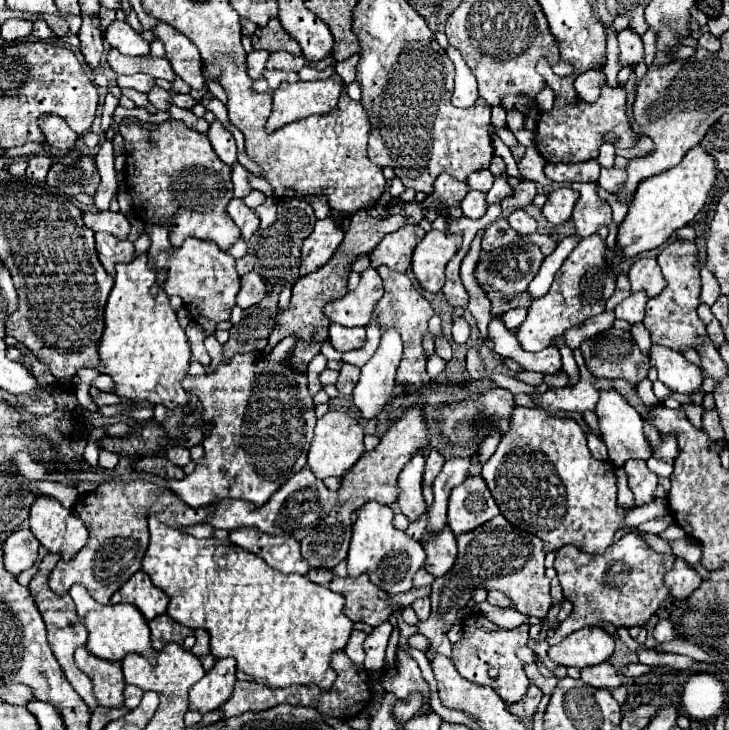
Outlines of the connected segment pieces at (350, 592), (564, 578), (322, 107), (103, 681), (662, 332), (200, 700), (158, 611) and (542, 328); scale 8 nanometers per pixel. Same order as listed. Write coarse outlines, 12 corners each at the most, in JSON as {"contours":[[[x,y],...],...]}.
{"contours":[[[335,577],[345,597],[343,613],[371,627],[403,607],[369,577]],[[625,533],[603,555],[573,545],[553,567],[585,625],[645,625],[669,597],[673,553]],[[339,75],[281,83],[265,129],[273,133],[337,105]],[[77,647],[75,663],[91,679],[101,707],[123,707],[121,663]],[[693,241],[657,261],[667,281],[643,325],[675,351],[705,337],[697,317],[701,265]],[[219,659],[189,689],[189,709],[219,709],[235,685],[235,661]],[[139,571],[111,597],[131,603],[151,621],[169,597]],[[599,235],[581,239],[517,327],[541,351],[605,311],[615,277]]]}

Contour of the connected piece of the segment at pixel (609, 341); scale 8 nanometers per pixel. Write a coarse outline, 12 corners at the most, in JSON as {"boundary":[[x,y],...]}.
{"boundary":[[607,329],[581,343],[595,377],[647,377],[649,357],[629,331]]}

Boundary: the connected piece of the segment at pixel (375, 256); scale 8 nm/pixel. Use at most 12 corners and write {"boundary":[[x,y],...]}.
{"boundary":[[403,225],[353,263],[355,273],[387,265],[407,271],[415,245],[425,237],[419,225]]}

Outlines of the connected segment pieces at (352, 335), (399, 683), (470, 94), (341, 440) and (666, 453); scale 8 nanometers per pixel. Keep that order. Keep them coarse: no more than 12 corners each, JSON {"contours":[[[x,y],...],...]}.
{"contours":[[[331,323],[329,341],[341,353],[365,345],[363,327]],[[397,647],[397,675],[380,684],[397,699],[421,693],[429,703],[429,687],[417,661]],[[455,47],[447,55],[455,65],[455,107],[473,107],[477,81]],[[347,413],[317,421],[307,463],[343,477],[363,455],[363,427]],[[673,435],[663,437],[655,451],[659,459],[675,459],[677,443]]]}

